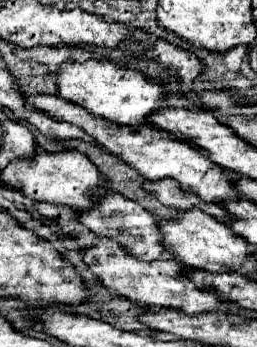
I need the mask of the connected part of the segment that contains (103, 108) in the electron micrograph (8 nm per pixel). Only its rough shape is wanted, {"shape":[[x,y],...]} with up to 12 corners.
{"shape":[[108,60],[64,62],[58,90],[132,128],[168,106],[158,82]]}

